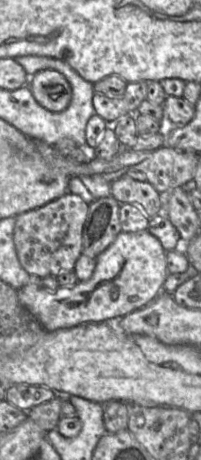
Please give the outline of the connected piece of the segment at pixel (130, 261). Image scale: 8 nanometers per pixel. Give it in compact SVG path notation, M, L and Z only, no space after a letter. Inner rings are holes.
M147 230L121 231L114 242L96 258L90 279L72 287L60 286L55 291L26 284L17 290L20 303L47 332L71 328L85 323L98 323L127 314L150 304L162 291L168 275L166 251L160 241Z

